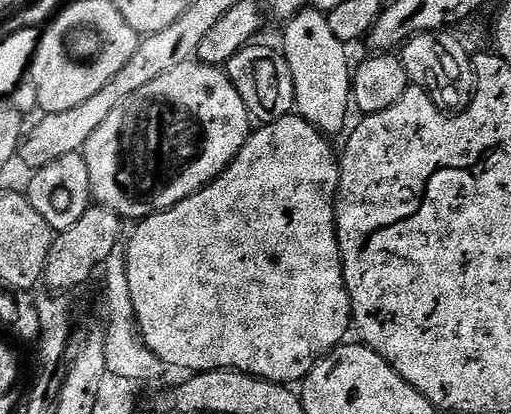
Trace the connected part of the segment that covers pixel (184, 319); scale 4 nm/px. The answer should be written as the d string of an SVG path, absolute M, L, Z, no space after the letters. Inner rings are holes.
M288 116L277 120L276 122L268 122L260 125L258 129L252 133L247 139L247 143L241 148L239 155L233 159L225 168L223 174L215 178L205 188L201 188L195 194L190 194L185 200L181 200L173 208L168 210L156 210L154 214L150 214L148 218L142 219L138 223L139 226L131 234L131 239L126 239L127 245L127 262L128 262L128 278L130 295L133 300L133 312L135 313L136 324L139 328L139 334L143 338L145 345L151 349L163 363L164 367L171 368L176 366L179 370L187 370L183 372L202 372L205 370L240 370L246 374L251 374L255 378L264 378L270 382L281 382L284 384L299 384L307 377L319 359L334 350L335 347L344 345L345 339L348 337L347 329L350 331L353 326L353 315L351 312L351 301L349 300L349 292L345 284L345 276L343 275L343 259L339 252L339 233L335 230L335 194L339 191L339 160L337 150L330 146L328 139L324 133L313 124L306 122L300 116Z

